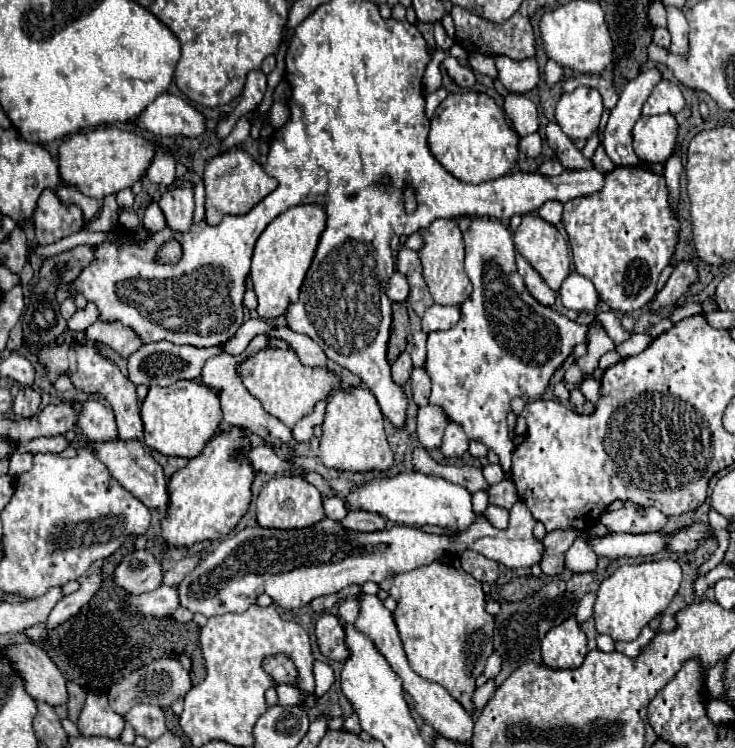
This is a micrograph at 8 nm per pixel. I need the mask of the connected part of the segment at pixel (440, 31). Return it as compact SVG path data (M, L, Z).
M441 21L434 23L433 32L436 45L440 49L448 51L453 46L455 41L446 34Z

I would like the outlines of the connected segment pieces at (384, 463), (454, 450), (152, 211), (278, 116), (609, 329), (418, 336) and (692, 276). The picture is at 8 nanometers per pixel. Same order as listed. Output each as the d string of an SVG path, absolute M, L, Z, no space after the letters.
M364 386L348 388L328 398L318 458L326 468L348 470L348 472L370 472L370 470L386 472L392 468L394 458L386 442L384 418L374 394L368 388Z
M450 422L446 426L444 442L442 442L440 450L442 450L442 454L446 458L460 458L468 450L468 438L466 438L466 434L464 434L464 430L462 430L460 424Z
M152 202L152 204L146 208L142 224L144 224L144 228L150 230L150 232L158 232L158 230L166 228L166 218L164 218L164 214L162 214L162 210L160 210L160 206L158 206L156 202Z
M274 102L272 108L270 108L270 124L274 128L280 128L280 126L284 126L288 122L288 118L290 118L288 106L284 102Z
M608 310L608 312L598 312L598 316L596 316L596 322L594 322L594 324L602 326L602 328L604 328L604 332L612 338L612 342L614 342L616 346L618 346L620 342L624 342L624 340L628 340L628 338L630 338L630 334L622 328L618 314L616 314L616 312L612 312L612 310Z
M422 330L414 332L412 336L412 350L410 350L410 356L412 356L412 364L418 368L418 366L424 366L426 362L426 334Z
M680 262L674 272L670 274L668 282L664 284L662 290L656 292L656 296L650 302L650 312L660 312L668 306L674 306L678 302L678 298L686 292L686 288L690 284L694 284L698 280L698 272L690 262Z

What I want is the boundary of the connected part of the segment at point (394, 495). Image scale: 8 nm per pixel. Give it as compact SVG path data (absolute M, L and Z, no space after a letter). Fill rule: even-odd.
M422 472L398 474L392 478L372 480L370 484L358 486L346 500L348 510L368 510L376 512L396 524L406 526L440 526L450 530L466 530L478 518L472 510L472 494L458 484L452 484L438 476L426 476Z

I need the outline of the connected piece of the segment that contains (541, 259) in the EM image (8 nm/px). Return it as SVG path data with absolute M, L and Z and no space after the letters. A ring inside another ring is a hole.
M526 214L522 218L522 224L514 232L514 246L534 266L534 270L544 278L544 282L552 290L558 290L560 284L562 284L562 280L570 274L570 256L568 256L568 244L566 244L566 240L556 230L556 226L548 224L538 214Z

